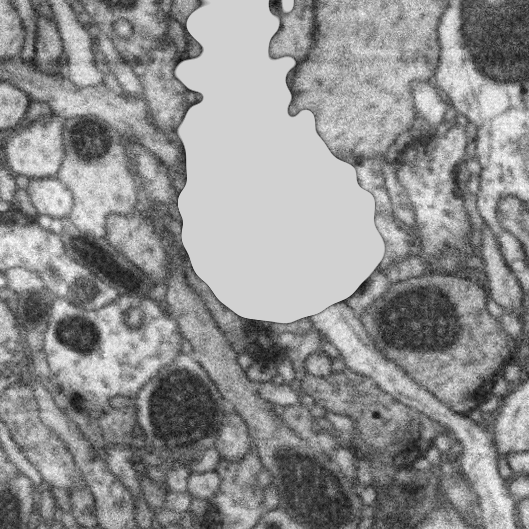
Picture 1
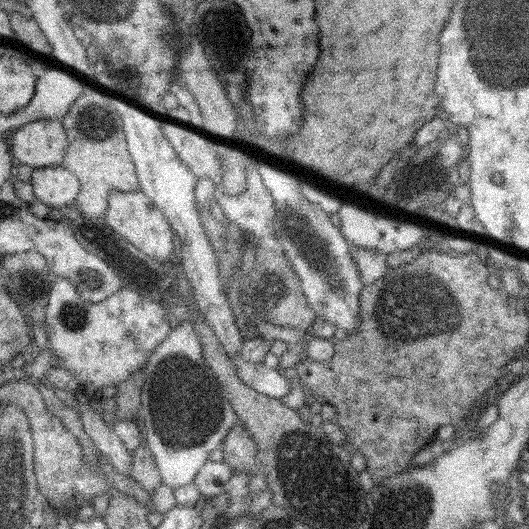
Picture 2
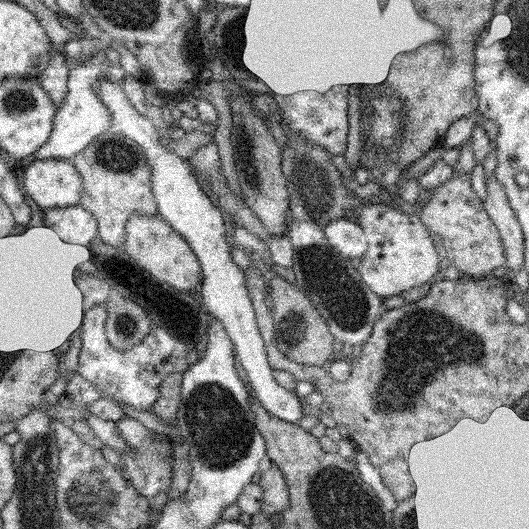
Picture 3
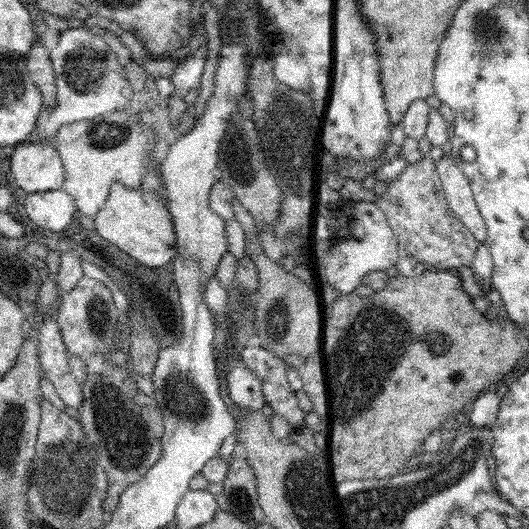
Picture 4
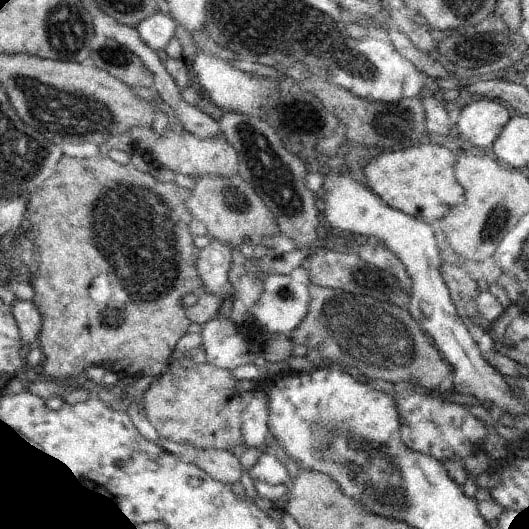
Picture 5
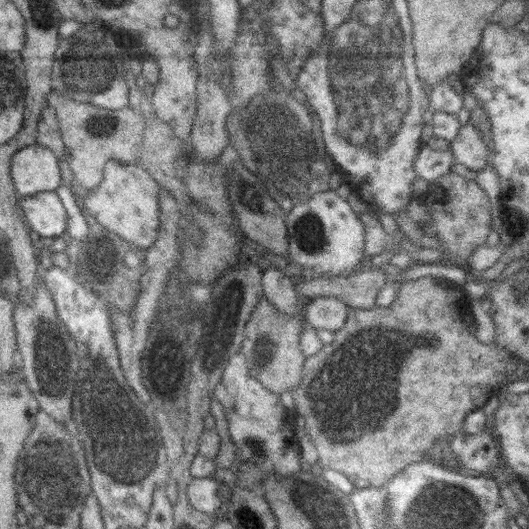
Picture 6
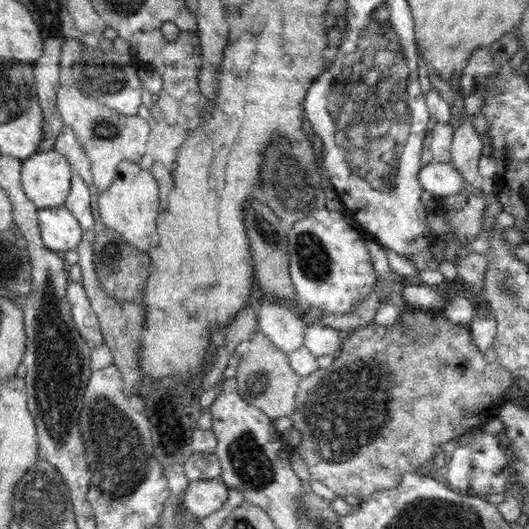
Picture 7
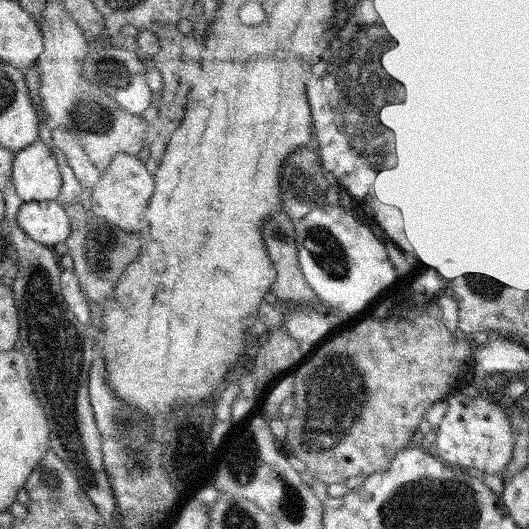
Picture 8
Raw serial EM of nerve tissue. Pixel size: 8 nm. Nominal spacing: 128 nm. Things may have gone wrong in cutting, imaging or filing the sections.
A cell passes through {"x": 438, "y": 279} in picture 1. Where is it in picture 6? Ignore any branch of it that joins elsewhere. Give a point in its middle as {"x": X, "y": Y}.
{"x": 366, "y": 405}

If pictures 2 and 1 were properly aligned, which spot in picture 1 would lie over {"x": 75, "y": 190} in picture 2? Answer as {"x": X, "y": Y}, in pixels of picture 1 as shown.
{"x": 70, "y": 204}

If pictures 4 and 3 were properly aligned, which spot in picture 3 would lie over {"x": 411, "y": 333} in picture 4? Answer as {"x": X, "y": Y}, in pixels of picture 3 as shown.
{"x": 446, "y": 344}

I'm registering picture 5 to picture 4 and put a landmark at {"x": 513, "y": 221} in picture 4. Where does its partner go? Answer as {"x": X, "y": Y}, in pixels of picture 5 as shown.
{"x": 139, "y": 466}

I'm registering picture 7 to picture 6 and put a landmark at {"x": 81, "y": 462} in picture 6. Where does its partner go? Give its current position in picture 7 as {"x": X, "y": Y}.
{"x": 76, "y": 487}

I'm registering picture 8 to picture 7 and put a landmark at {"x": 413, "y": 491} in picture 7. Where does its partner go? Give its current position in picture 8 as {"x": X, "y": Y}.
{"x": 409, "y": 470}

